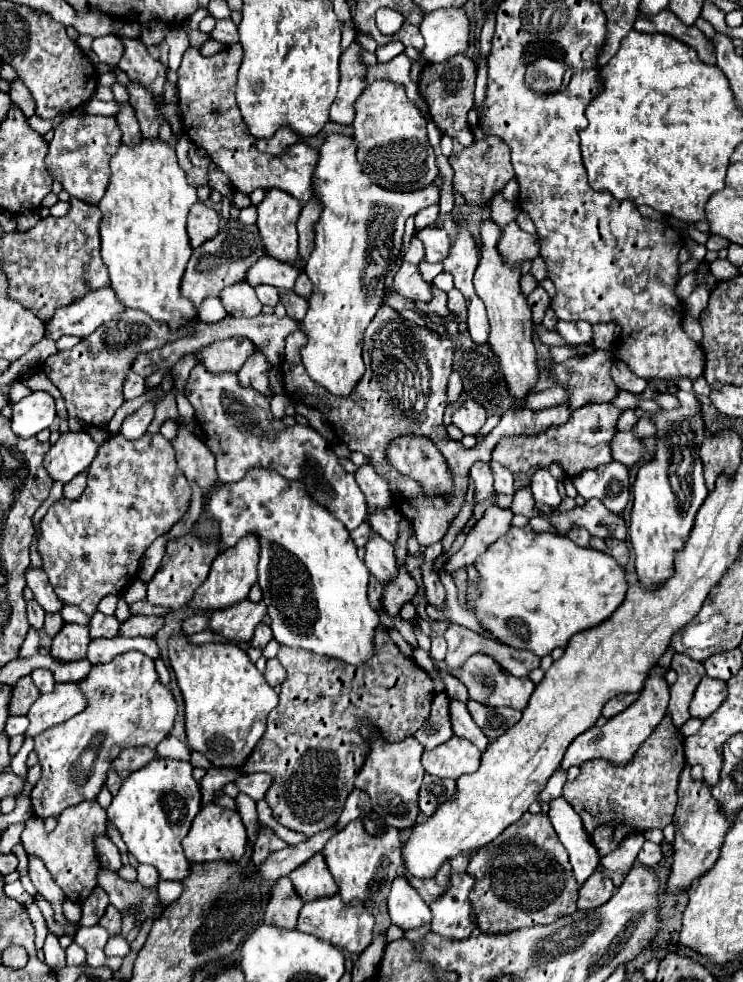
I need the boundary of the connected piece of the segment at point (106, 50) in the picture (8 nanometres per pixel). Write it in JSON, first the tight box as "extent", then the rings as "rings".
{"extent":[93,36,123,68],"rings":[[[103,36],[93,40],[93,52],[99,56],[103,64],[109,64],[115,68],[123,56],[123,44],[117,36]]]}

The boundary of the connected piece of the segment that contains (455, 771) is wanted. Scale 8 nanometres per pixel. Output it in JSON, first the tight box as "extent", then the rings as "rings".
{"extent":[421,736,481,780],"rings":[[[453,736],[449,742],[443,742],[433,750],[425,750],[421,762],[427,774],[457,780],[459,776],[473,774],[479,768],[481,752],[469,740]]]}

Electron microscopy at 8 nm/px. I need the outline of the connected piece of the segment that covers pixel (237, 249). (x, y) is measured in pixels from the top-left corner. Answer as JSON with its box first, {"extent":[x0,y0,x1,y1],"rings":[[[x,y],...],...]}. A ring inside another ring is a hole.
{"extent":[181,228,263,306],"rings":[[[251,228],[219,230],[217,236],[213,236],[211,240],[207,240],[205,244],[193,250],[183,282],[181,282],[181,294],[189,298],[195,306],[199,306],[205,298],[217,296],[225,286],[245,280],[247,270],[261,256],[263,256],[263,242],[261,242],[259,232],[253,232]]]}

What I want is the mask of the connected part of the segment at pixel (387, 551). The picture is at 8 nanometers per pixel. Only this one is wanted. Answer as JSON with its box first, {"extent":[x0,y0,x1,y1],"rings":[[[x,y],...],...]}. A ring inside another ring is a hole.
{"extent":[365,532,395,584],"rings":[[[371,532],[369,542],[365,544],[365,564],[369,568],[369,572],[383,584],[383,582],[391,582],[395,578],[395,554],[393,554],[393,546],[389,546],[389,542],[385,542],[377,532]]]}

